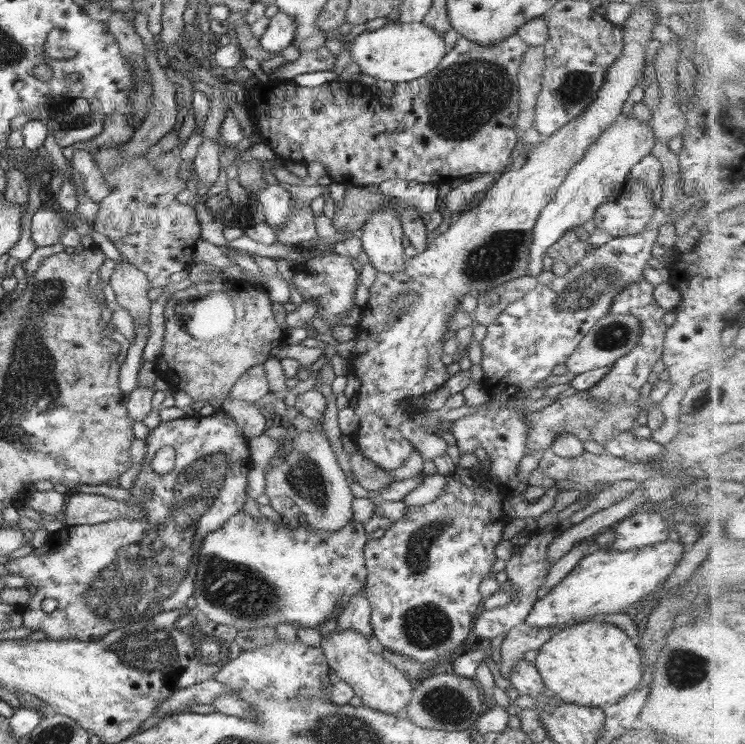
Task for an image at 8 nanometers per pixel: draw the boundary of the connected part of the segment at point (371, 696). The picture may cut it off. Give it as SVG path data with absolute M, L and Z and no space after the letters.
M337 626L329 636L321 638L320 648L325 654L328 666L335 670L340 680L352 686L355 696L362 700L362 705L386 714L393 714L398 718L407 718L405 708L412 700L415 682L404 675L395 664L388 662L382 653L375 652L367 636Z

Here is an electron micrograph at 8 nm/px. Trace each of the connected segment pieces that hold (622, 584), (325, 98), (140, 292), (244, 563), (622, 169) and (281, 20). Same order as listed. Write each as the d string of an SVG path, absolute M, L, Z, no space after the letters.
M674 541L658 542L640 550L598 550L584 556L558 584L539 598L525 621L534 628L581 623L603 614L626 613L638 600L660 587L684 558L687 545Z
M516 34L488 46L459 37L433 72L411 82L394 84L390 106L380 102L370 86L344 78L316 87L269 80L267 84L259 83L248 89L244 105L255 122L262 142L272 148L279 160L306 165L318 160L324 164L331 182L366 186L401 178L439 186L478 172L498 175L509 168L519 150L520 142L515 129L520 112L517 75L529 47Z
M128 261L116 262L109 282L115 292L115 306L126 308L136 325L150 323L152 302L147 294L151 289L151 282L146 274Z
M243 510L237 512L232 518L229 518L222 528L217 531L206 535L202 539L202 546L200 546L199 557L200 563L196 566L198 572L196 572L194 595L196 597L196 606L203 613L207 614L207 617L214 622L220 624L235 626L238 632L242 633L248 629L258 627L274 627L277 624L286 623L292 624L296 630L299 628L318 628L322 622L327 618L330 618L332 614L336 612L335 608L338 606L338 602L342 602L342 608L347 605L350 597L353 597L360 588L365 586L365 580L367 579L368 571L366 570L366 559L364 559L364 546L368 540L366 531L364 531L364 525L360 522L356 522L352 519L346 526L343 526L340 530L311 530L307 525L296 525L291 520L286 520L290 524L286 525L276 524L270 522L265 516L261 520L249 516Z
M622 114L616 122L602 134L586 151L586 154L568 171L564 182L557 188L555 195L546 208L542 210L533 228L533 238L529 248L529 275L542 274L542 259L545 252L567 230L580 227L596 215L596 209L607 202L607 198L627 179L631 168L645 156L651 154L655 145L655 134L649 122L641 122L633 117Z
M282 12L270 18L266 32L259 38L260 44L268 52L280 52L294 40L297 22Z

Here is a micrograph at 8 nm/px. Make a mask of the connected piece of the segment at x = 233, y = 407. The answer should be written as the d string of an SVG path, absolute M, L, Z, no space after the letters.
M227 397L223 399L222 404L223 411L229 414L232 420L240 426L247 439L260 436L270 424L260 413L259 408L256 408L252 403Z

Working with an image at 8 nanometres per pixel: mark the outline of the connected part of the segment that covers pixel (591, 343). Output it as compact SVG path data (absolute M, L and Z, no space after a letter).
M608 313L584 335L577 349L566 359L568 372L579 375L595 368L610 367L634 348L640 336L640 329L640 321L633 314Z

